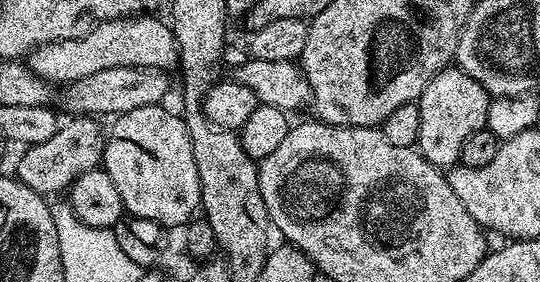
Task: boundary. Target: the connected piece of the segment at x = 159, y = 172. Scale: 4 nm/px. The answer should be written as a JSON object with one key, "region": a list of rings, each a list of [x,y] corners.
{"region":[[[160,104],[157,106],[146,106],[145,108],[133,108],[133,112],[125,112],[118,115],[114,119],[115,122],[105,134],[105,141],[103,144],[103,160],[101,163],[102,169],[106,170],[109,180],[113,180],[114,186],[117,187],[117,192],[121,195],[123,201],[124,211],[132,218],[144,218],[145,220],[153,220],[161,223],[165,228],[172,228],[171,226],[182,227],[184,224],[192,221],[196,217],[197,211],[201,206],[201,180],[197,176],[197,160],[193,160],[193,144],[191,137],[187,131],[187,124],[183,121],[178,113],[175,114],[171,110],[166,110],[166,105]]]}

